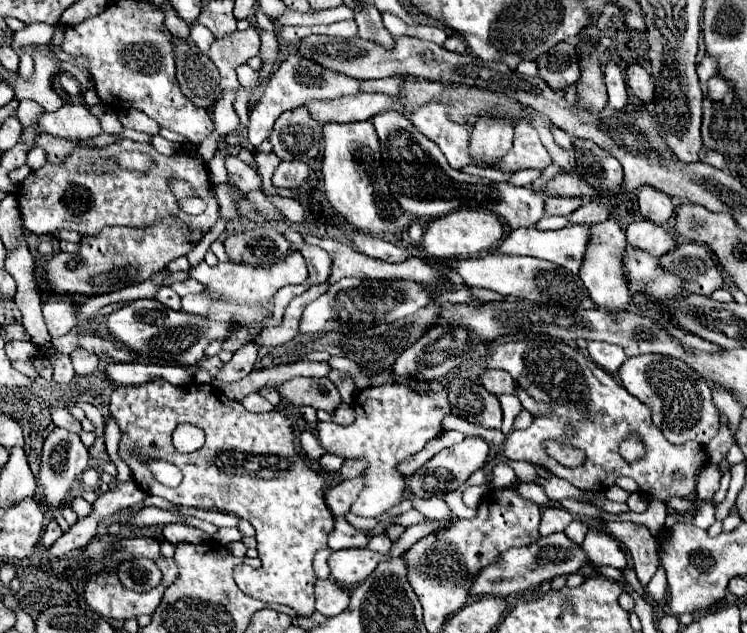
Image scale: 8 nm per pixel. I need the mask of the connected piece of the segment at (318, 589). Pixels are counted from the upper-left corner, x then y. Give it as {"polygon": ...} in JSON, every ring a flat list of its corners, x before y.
{"polygon":[[316,580,314,598,316,610,324,616,340,614,350,602,350,594,346,590,340,590,340,586,336,586,332,580]]}

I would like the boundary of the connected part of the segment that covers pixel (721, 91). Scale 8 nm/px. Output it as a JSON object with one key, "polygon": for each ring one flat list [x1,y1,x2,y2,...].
{"polygon":[[716,74,708,80,708,98,710,100,722,100,728,90,730,90,730,86,720,74]]}

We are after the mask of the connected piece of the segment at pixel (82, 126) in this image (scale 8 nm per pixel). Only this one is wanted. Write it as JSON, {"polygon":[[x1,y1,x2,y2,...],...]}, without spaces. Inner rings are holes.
{"polygon":[[66,104,56,112,42,112,38,116,38,128,56,138,92,138,102,134,100,122,82,104]]}

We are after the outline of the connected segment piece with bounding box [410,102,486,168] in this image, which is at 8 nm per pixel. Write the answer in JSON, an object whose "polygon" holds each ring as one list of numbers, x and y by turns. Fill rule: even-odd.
{"polygon":[[430,102,418,108,410,118,424,136,432,138,432,142,440,146,440,150,444,152,452,168,462,168,468,164,486,166,482,160,476,160,470,156,470,136,472,136,474,124,454,122,448,116,448,106,444,106,442,102]]}

